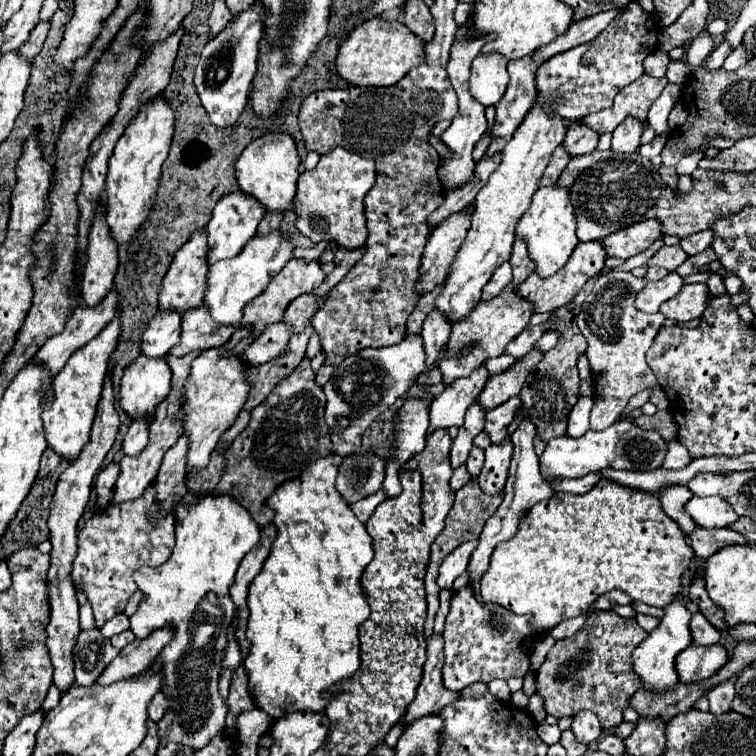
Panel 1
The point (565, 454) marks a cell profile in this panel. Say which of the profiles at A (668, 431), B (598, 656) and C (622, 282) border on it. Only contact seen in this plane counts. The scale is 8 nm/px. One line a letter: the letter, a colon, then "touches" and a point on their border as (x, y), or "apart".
A: touches (649, 428)
B: apart
C: touches (605, 428)

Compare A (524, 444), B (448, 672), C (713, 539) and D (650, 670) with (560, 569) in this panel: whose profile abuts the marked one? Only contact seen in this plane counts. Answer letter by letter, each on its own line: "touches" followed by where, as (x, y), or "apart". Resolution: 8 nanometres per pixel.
A: touches (514, 534)
B: touches (516, 614)
C: touches (689, 544)
D: touches (673, 598)

